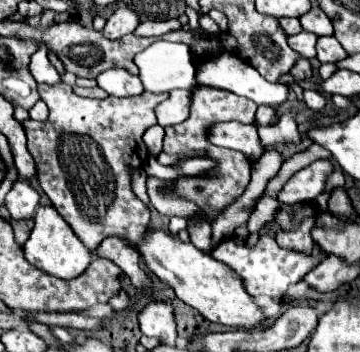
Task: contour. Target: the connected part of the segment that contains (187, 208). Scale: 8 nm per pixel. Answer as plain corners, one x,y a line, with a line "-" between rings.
147,177
147,195
151,199
151,205
161,213
161,215
167,215
167,217
191,217
195,213
199,213
197,205
191,203
191,201
185,201
181,197
175,197
173,193
169,195
161,195
159,193
159,187
161,187
161,179
157,177

